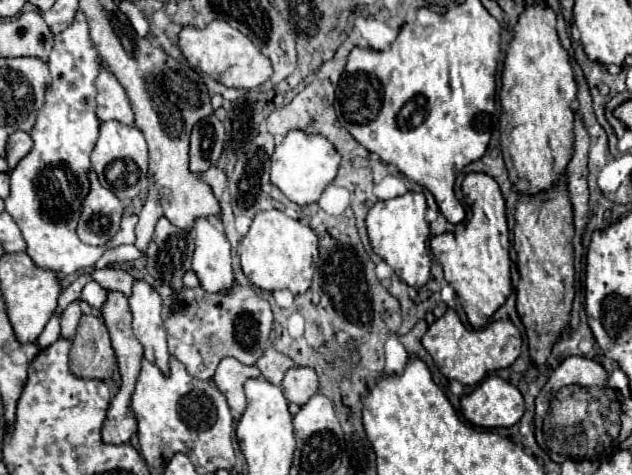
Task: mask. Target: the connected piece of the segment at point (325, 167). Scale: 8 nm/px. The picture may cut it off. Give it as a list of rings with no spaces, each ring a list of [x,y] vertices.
[[[290,131],[272,155],[270,179],[294,203],[316,203],[322,191],[334,181],[340,167],[340,155],[322,135],[308,135],[304,131]]]

